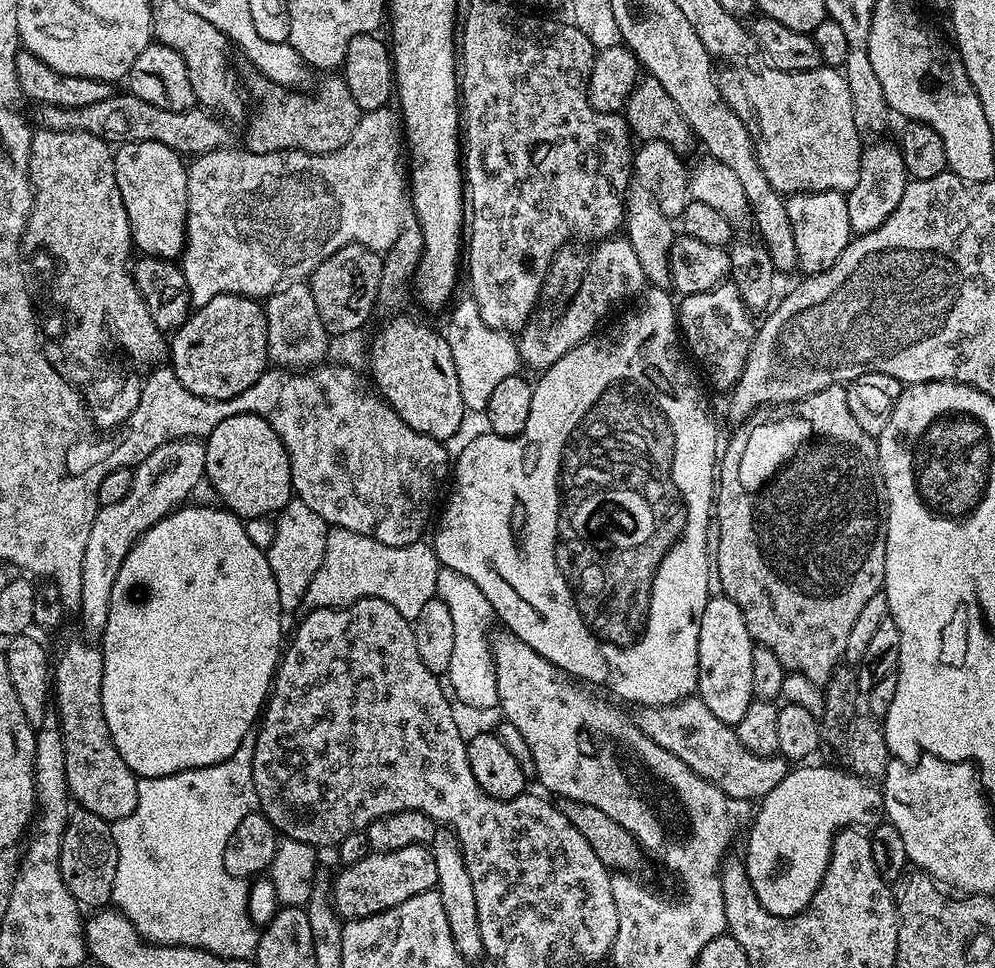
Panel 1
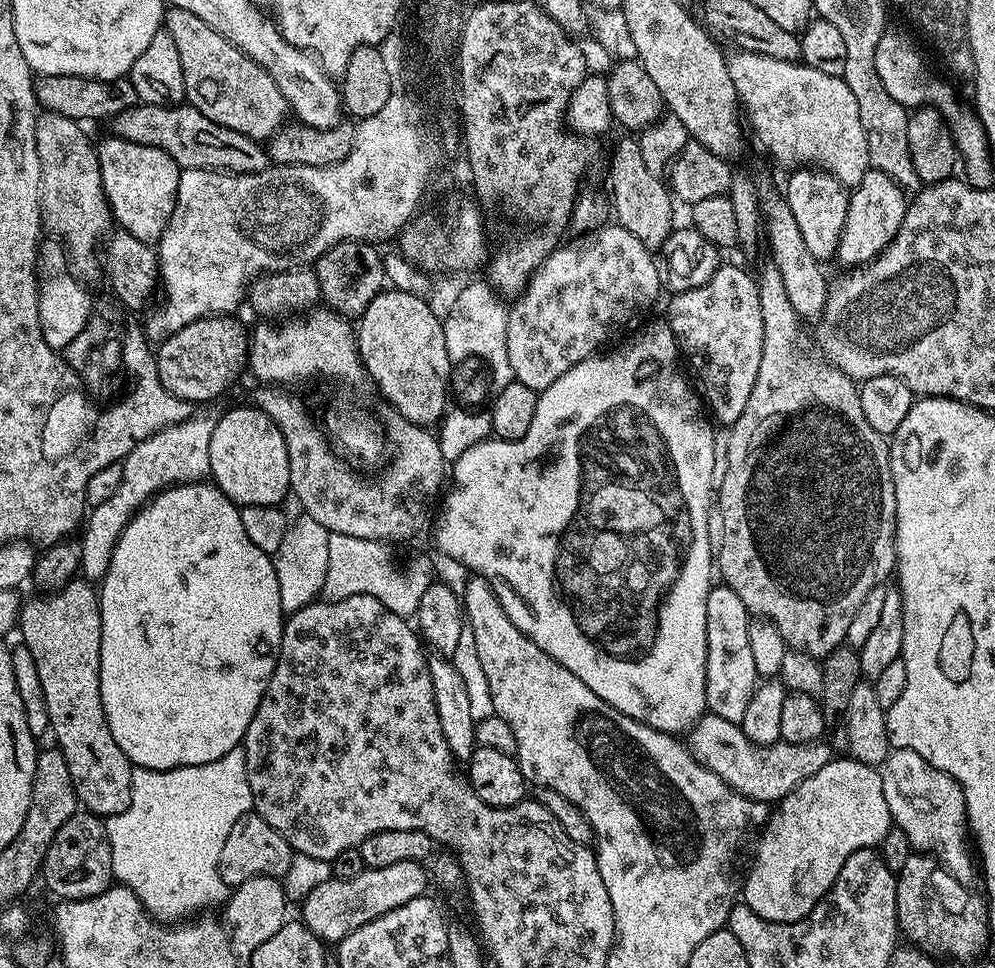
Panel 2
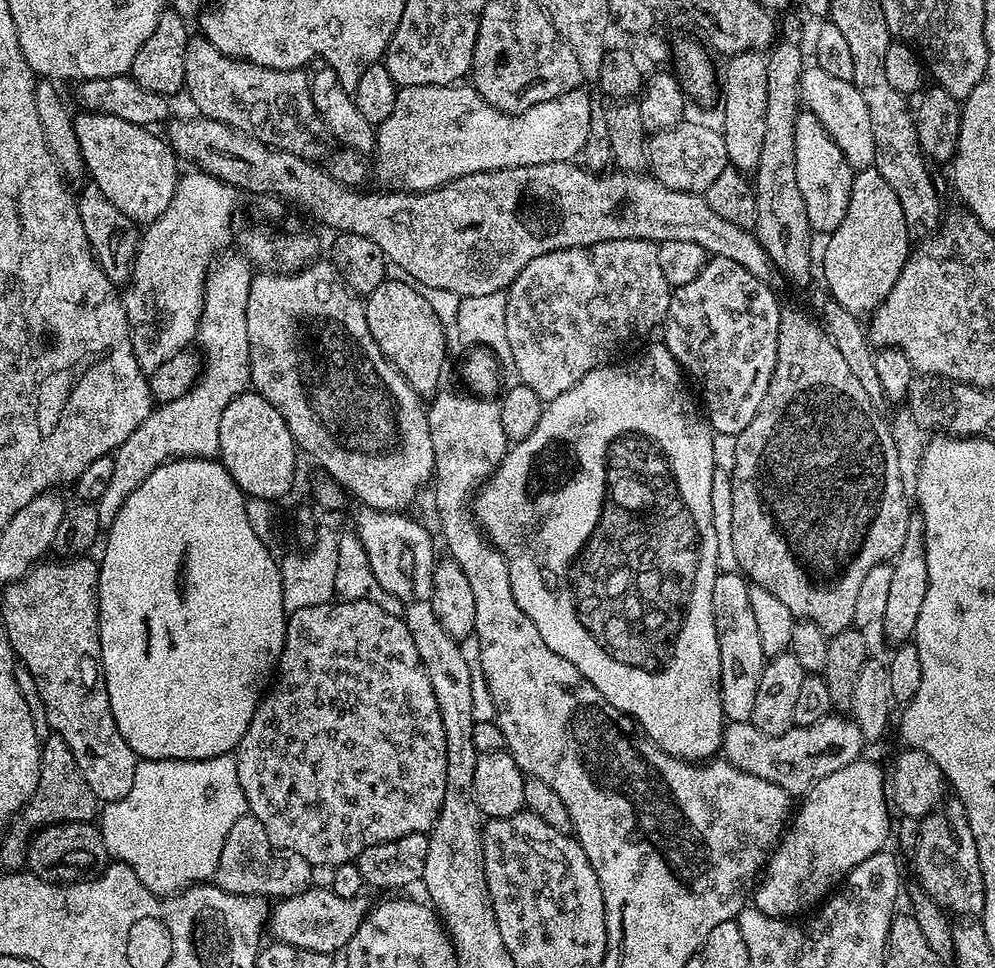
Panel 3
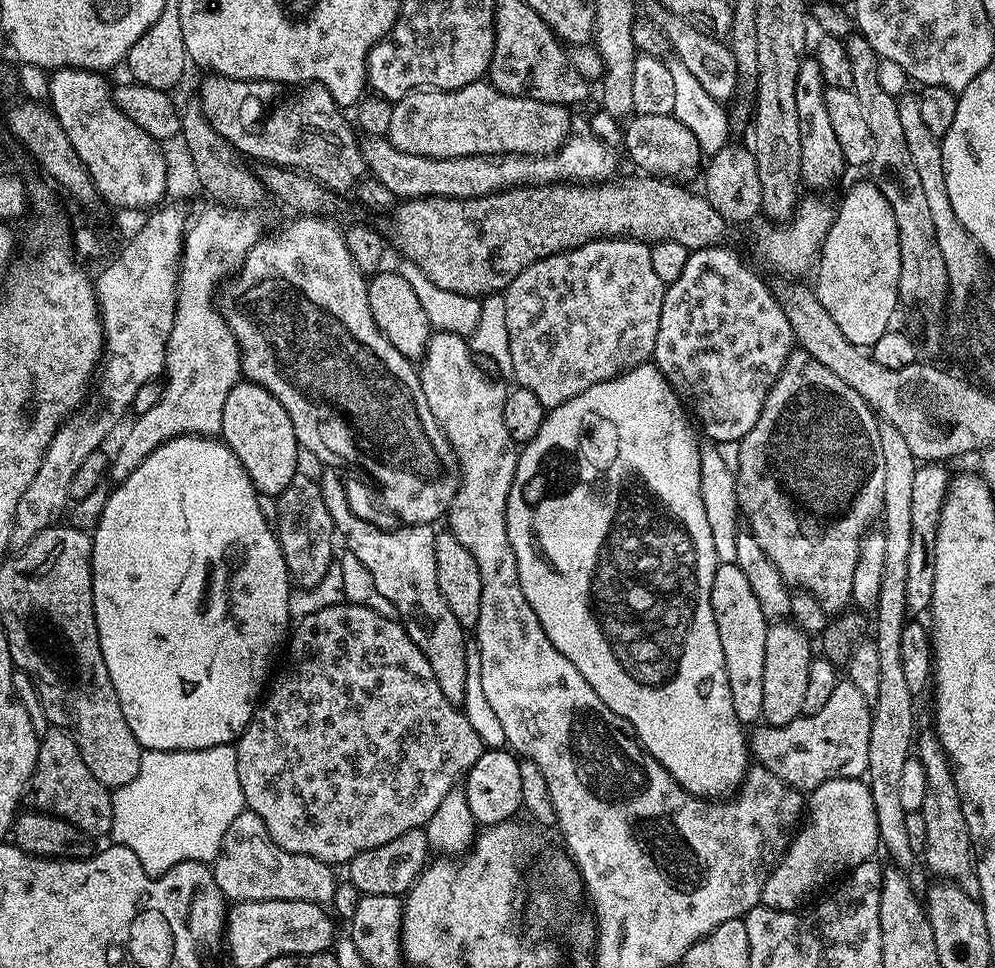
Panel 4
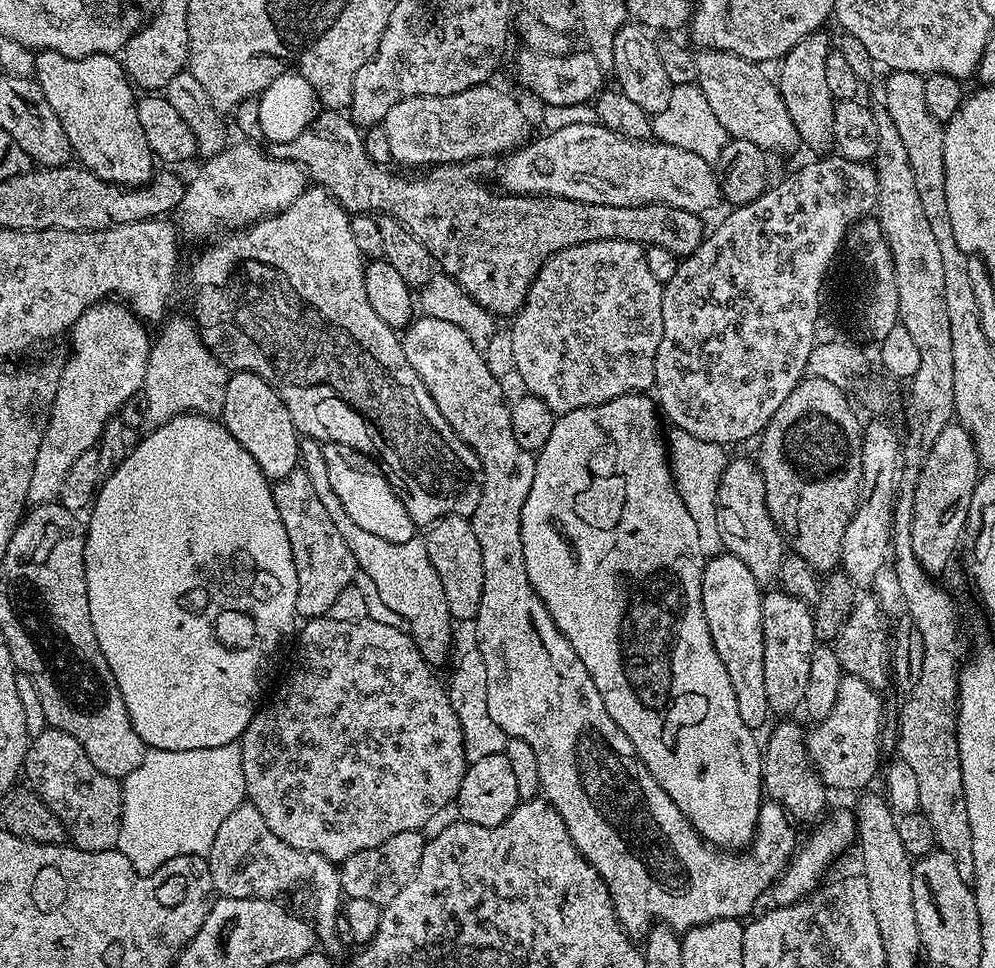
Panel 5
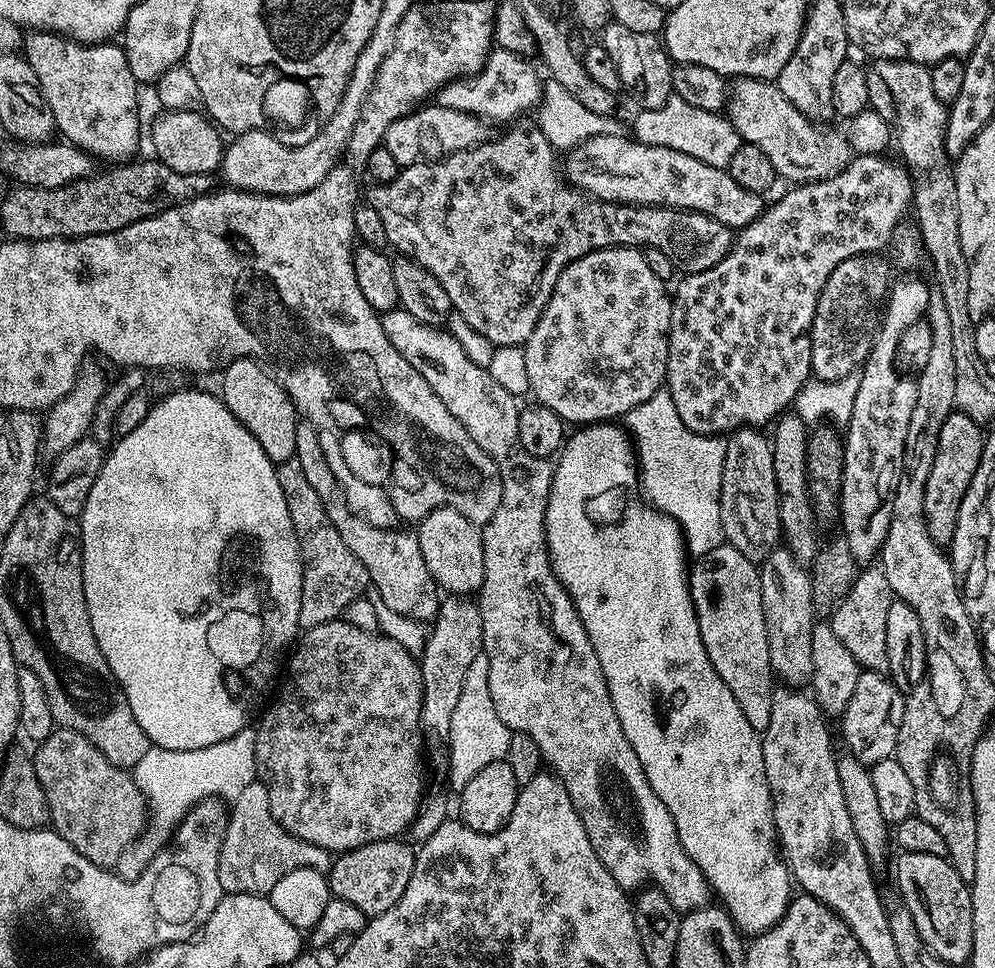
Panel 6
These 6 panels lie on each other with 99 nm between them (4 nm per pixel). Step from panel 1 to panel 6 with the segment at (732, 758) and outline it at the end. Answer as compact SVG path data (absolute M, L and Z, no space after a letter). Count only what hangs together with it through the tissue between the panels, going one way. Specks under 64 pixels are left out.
M861 671L858 690L854 690L854 698L850 698L850 706L846 706L842 717L847 751L858 758L858 762L871 766L889 759L895 753L905 699L905 693L898 691L895 682L885 673Z

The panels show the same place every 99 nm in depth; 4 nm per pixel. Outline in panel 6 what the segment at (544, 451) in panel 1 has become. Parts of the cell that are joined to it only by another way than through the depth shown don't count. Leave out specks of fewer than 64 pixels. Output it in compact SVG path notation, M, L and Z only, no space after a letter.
M616 422L585 424L577 427L576 432L567 437L564 447L560 449L554 460L552 485L546 502L546 518L544 519L544 537L548 543L548 557L552 563L558 582L568 591L574 606L578 610L578 618L582 618L582 626L594 646L594 654L598 654L598 662L602 666L602 674L606 678L606 686L610 694L610 702L616 711L618 722L630 742L634 746L634 754L638 754L638 762L642 762L642 770L654 786L654 794L662 798L666 810L670 810L670 818L674 818L674 826L686 854L702 870L709 889L720 895L719 903L731 917L737 929L744 934L759 934L770 930L786 914L788 904L794 895L794 881L790 868L778 851L776 823L772 817L772 795L766 782L766 762L762 758L764 745L761 733L746 722L746 714L742 714L742 706L738 706L738 698L730 694L730 686L722 682L718 670L710 662L704 649L700 627L697 624L696 607L688 589L689 557L684 547L684 534L676 520L665 512L649 506L638 495L638 465L634 445L625 429L619 428Z

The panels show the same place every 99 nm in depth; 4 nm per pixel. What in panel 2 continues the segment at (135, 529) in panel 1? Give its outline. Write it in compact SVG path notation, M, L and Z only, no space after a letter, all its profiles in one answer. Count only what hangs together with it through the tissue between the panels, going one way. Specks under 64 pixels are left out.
M194 414L189 420L166 426L150 438L138 442L134 450L122 461L122 482L118 490L102 506L91 509L82 524L84 537L79 537L81 546L80 572L89 582L103 581L114 554L114 546L122 530L132 517L156 495L174 484L204 482L210 476L210 440L214 434L216 420L213 417Z

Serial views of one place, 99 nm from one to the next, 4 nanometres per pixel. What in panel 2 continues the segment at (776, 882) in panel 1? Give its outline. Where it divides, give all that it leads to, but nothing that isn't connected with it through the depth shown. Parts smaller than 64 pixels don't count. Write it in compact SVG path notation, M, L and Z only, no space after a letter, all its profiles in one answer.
M848 756L829 760L771 811L742 882L742 902L764 921L800 921L832 888L850 854L877 847L891 827L879 769Z

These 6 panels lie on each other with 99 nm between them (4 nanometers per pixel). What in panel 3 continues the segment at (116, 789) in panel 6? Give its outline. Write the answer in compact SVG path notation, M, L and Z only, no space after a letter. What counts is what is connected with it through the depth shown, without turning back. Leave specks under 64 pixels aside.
M49 734L43 737L40 745L40 777L34 794L24 805L22 821L31 830L48 827L49 824L65 822L92 822L98 816L96 796L86 786L86 778L82 778L82 770L78 770L78 762L74 762L74 754L70 746L60 736Z

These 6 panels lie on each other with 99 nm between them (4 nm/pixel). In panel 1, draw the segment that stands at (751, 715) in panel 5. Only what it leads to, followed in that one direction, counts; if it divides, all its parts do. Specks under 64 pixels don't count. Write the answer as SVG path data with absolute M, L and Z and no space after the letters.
M723 594L713 595L702 610L702 626L698 630L698 699L722 722L736 725L742 722L742 714L752 704L750 662L754 641L746 630L746 618L732 599Z

